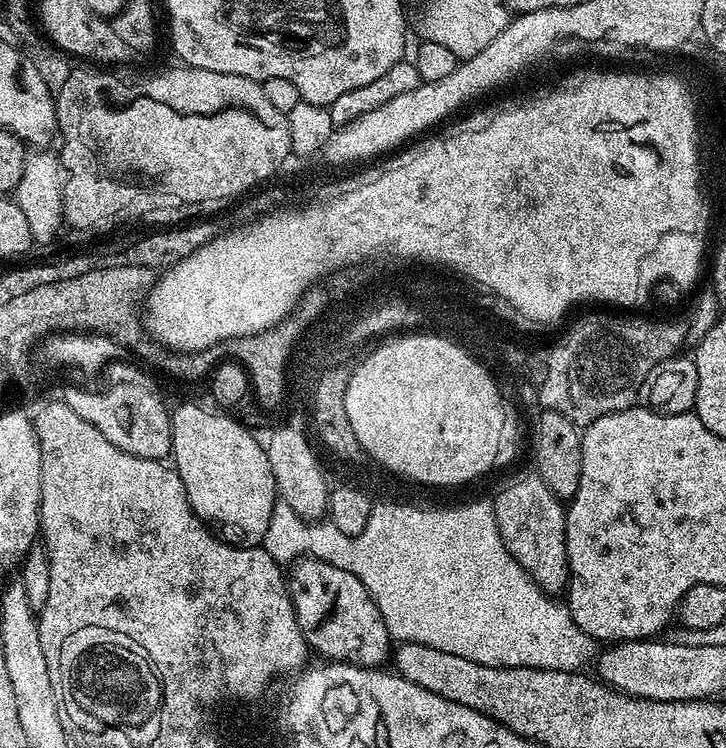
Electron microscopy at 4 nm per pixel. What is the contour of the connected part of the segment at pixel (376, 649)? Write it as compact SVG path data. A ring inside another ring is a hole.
M309 555L297 559L289 568L292 569L289 572L287 569L286 587L296 611L298 626L313 653L321 652L324 655L321 657L327 658L329 661L357 664L360 668L378 668L385 663L383 660L387 656L389 659L390 637L382 614L377 610L376 604L372 601L372 595L366 590L364 583L353 572L347 572L338 566L330 566L330 562L316 560Z

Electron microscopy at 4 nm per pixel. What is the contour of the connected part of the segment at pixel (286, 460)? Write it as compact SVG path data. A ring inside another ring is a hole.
M276 428L266 439L266 451L279 499L302 519L319 521L328 510L330 483L320 469L320 460L311 442L296 428Z

